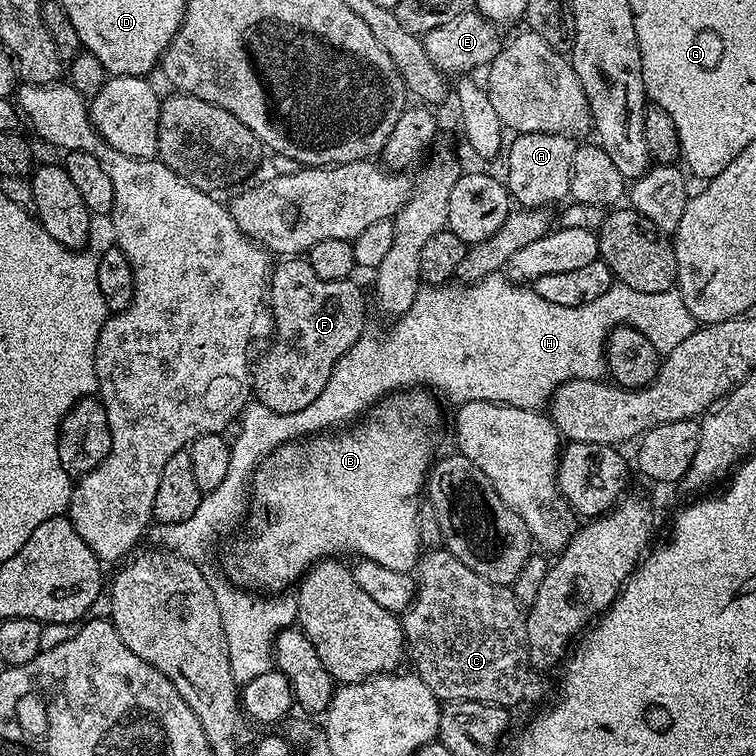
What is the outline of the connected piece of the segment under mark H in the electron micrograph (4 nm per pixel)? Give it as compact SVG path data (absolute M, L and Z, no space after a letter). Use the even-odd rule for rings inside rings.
M504 274L487 276L476 284L452 287L421 287L410 310L406 310L406 314L399 316L393 323L396 325L389 330L388 336L381 340L371 334L361 336L357 344L350 346L350 350L346 350L346 354L338 358L338 362L334 362L330 382L326 382L322 394L318 394L318 398L314 398L314 402L310 402L306 410L298 410L294 414L278 414L259 402L249 403L245 407L238 420L240 433L237 434L236 441L233 439L230 444L230 474L226 474L228 524L235 529L238 521L245 515L246 493L250 488L252 473L274 449L309 434L339 429L345 422L355 421L361 414L367 413L377 400L401 386L435 390L441 397L444 395L452 406L481 400L518 406L522 410L540 410L551 401L552 395L563 384L569 384L571 380L599 380L605 375L604 343L616 328L627 326L641 332L650 346L654 346L654 350L661 354L674 350L678 342L686 342L686 338L690 338L694 330L690 310L686 310L686 302L682 302L679 291L676 290L642 294L642 290L630 290L630 286L616 282L610 290L606 290L606 294L594 298L594 302L586 302L582 306L554 306L554 302L546 302L546 298L538 295L535 287L513 284Z

